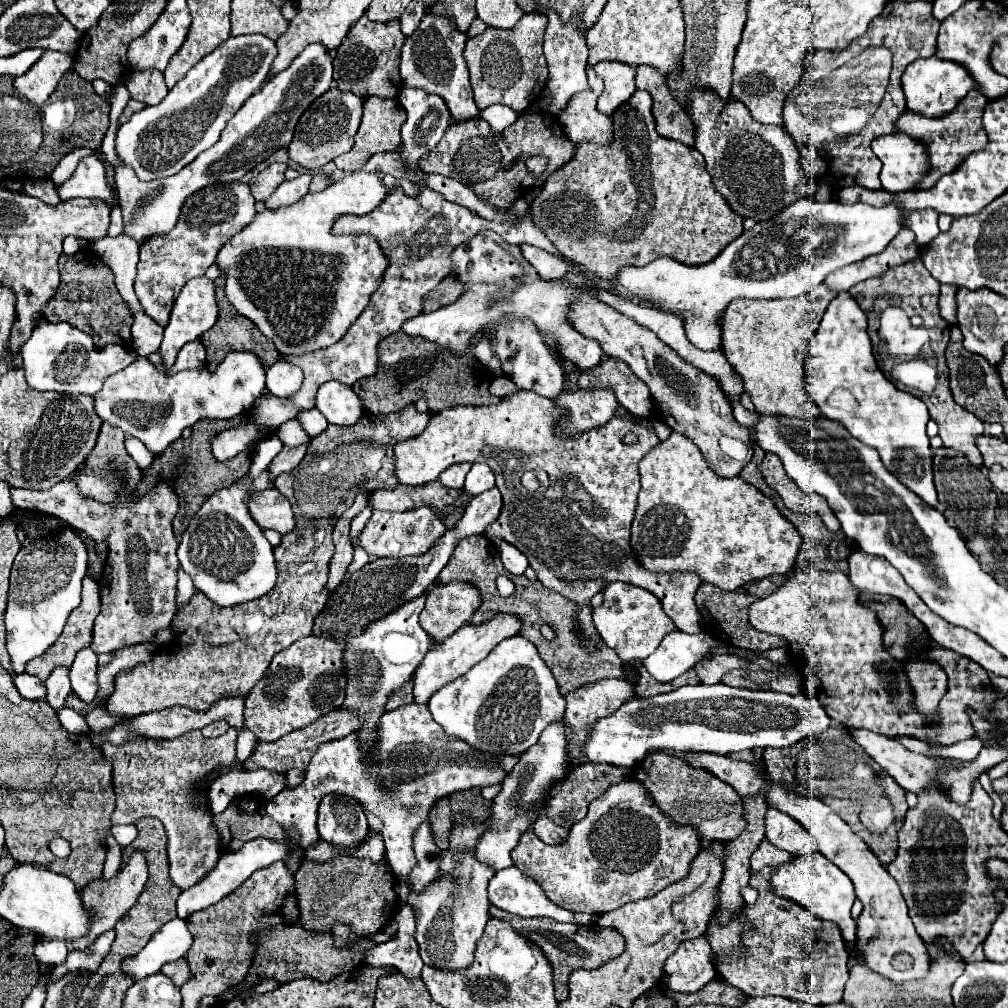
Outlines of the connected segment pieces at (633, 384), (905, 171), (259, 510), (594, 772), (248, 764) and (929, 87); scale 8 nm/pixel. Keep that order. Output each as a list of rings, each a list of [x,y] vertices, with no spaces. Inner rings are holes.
[[[603,358],[591,372],[579,378],[579,388],[611,388],[617,402],[635,416],[647,416],[653,408],[649,388],[631,372],[627,364],[615,358]]]
[[[905,134],[884,135],[873,140],[873,153],[882,162],[881,186],[887,192],[913,190],[927,172],[927,152],[923,144]]]
[[[275,488],[249,494],[247,508],[249,508],[251,518],[261,528],[271,528],[281,534],[287,534],[287,532],[291,532],[291,528],[295,528],[291,504]]]
[[[593,762],[579,764],[571,770],[571,776],[567,776],[567,780],[563,780],[563,784],[559,784],[555,788],[555,792],[551,794],[551,800],[547,802],[545,814],[555,824],[559,824],[563,828],[571,828],[577,820],[581,820],[587,814],[587,806],[595,798],[605,794],[609,790],[609,786],[613,786],[617,782],[623,782],[623,778],[627,778],[627,770],[611,768],[611,764],[593,764]]]
[[[335,710],[335,712],[329,712],[327,716],[321,716],[319,720],[311,722],[309,726],[301,728],[301,730],[295,730],[275,742],[259,742],[257,748],[253,750],[253,754],[243,762],[243,768],[245,770],[259,770],[259,768],[265,768],[265,770],[271,770],[271,772],[287,772],[291,768],[299,768],[299,770],[305,770],[311,756],[317,752],[317,748],[325,742],[331,742],[331,740],[337,740],[337,738],[345,738],[349,736],[353,730],[359,728],[359,720],[355,718],[355,714],[351,710]]]
[[[931,56],[931,58],[919,58],[913,64],[909,64],[909,68],[903,72],[901,86],[909,110],[937,118],[951,112],[951,108],[955,108],[955,102],[959,102],[969,90],[975,88],[975,80],[961,64]]]

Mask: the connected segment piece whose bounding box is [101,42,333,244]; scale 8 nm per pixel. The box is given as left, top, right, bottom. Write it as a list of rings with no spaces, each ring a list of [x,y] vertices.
[[[319,42],[307,46],[291,62],[289,68],[269,78],[267,84],[255,96],[251,96],[251,100],[247,100],[243,108],[239,108],[239,112],[231,118],[231,124],[227,124],[227,128],[223,130],[223,136],[219,138],[219,144],[215,144],[215,148],[209,148],[207,152],[203,152],[199,158],[187,164],[181,172],[167,176],[163,180],[151,180],[151,182],[141,182],[135,176],[135,172],[131,172],[131,168],[115,160],[115,132],[119,128],[119,116],[125,104],[129,102],[129,92],[125,90],[125,86],[117,86],[111,98],[109,128],[107,128],[107,134],[103,136],[101,148],[107,160],[115,166],[115,184],[117,184],[119,204],[123,212],[125,234],[131,236],[137,244],[143,244],[153,236],[165,236],[171,228],[175,228],[181,216],[183,204],[191,194],[217,182],[241,180],[251,168],[267,160],[273,152],[277,152],[279,148],[285,148],[293,138],[293,130],[299,116],[307,110],[307,106],[317,96],[321,96],[331,88],[331,80],[333,80],[331,52]]]

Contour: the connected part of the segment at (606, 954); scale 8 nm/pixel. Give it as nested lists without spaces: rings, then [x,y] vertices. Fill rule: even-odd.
[[[491,906],[489,914],[493,918],[507,920],[523,938],[527,938],[529,942],[533,942],[535,946],[539,946],[543,950],[545,958],[553,966],[555,998],[559,1002],[567,998],[567,992],[569,992],[567,990],[567,976],[575,968],[597,968],[599,964],[603,964],[603,960],[619,956],[625,948],[625,940],[619,936],[619,932],[609,930],[609,928],[601,928],[597,924],[583,926],[583,924],[561,924],[561,922],[555,922],[551,918],[519,918],[519,916],[511,916],[511,914],[503,912],[497,906]]]

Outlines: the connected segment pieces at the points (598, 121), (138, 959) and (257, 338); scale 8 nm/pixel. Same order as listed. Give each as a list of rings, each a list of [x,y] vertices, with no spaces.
[[[587,68],[587,76],[589,88],[571,96],[559,114],[559,122],[571,142],[595,142],[599,146],[605,146],[613,142],[613,120],[601,116],[595,108],[597,96],[603,90],[603,82],[595,76],[593,68]]]
[[[173,918],[159,932],[155,932],[155,936],[151,936],[147,946],[139,954],[127,956],[129,960],[121,962],[121,974],[129,976],[133,982],[145,980],[153,972],[159,972],[163,962],[185,956],[189,946],[191,934],[185,926],[185,920]]]
[[[219,276],[213,284],[215,284],[215,294],[217,294],[217,304],[219,304],[219,316],[217,316],[217,322],[213,324],[213,328],[201,336],[201,342],[207,350],[207,366],[215,368],[215,364],[219,360],[223,360],[223,356],[231,350],[253,350],[263,360],[265,368],[269,368],[275,360],[279,360],[279,352],[277,352],[275,344],[269,338],[265,338],[261,334],[261,330],[247,316],[241,316],[239,312],[235,312],[235,308],[225,300],[225,292],[223,292],[225,276]]]

